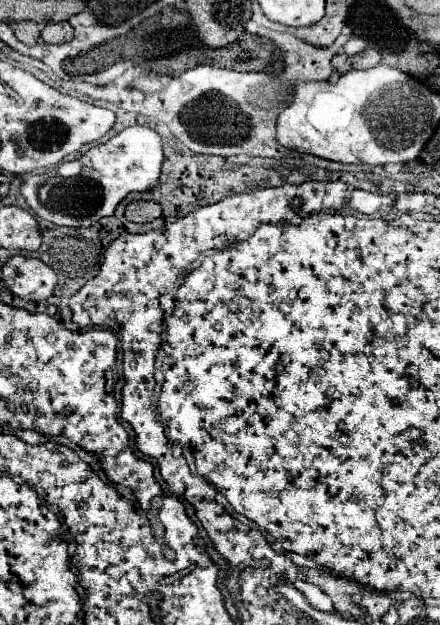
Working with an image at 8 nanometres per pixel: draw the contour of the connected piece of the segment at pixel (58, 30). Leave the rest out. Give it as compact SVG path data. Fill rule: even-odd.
M67 21L61 23L47 23L41 29L41 39L45 43L67 43L73 39L73 27Z

